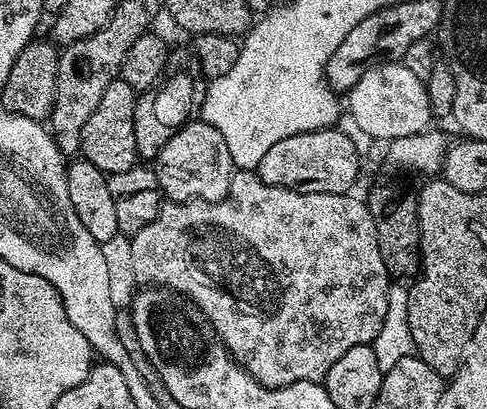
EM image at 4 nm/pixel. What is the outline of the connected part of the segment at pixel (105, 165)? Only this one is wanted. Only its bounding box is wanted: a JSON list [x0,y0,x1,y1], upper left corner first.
[79,79,140,175]

